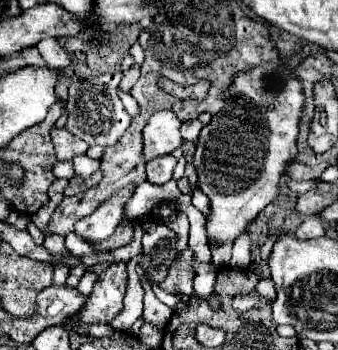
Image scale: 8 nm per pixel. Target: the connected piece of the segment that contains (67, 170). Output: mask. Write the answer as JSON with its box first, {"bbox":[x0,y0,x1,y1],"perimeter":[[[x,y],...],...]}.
{"bbox":[54,162,74,180],"perimeter":[[[56,162],[56,164],[54,164],[54,176],[56,176],[56,178],[66,178],[66,180],[70,180],[70,178],[74,176],[72,162]]]}

